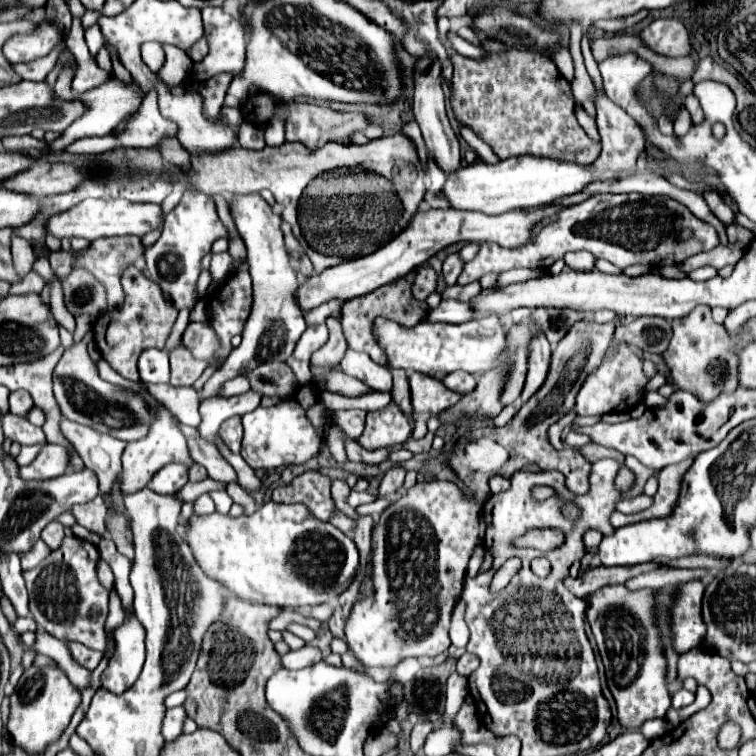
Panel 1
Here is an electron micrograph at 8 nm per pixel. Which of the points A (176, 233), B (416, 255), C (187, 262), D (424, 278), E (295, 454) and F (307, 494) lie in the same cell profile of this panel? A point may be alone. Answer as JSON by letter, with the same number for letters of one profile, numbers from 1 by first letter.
{"A":1,"B":2,"C":1,"D":3,"E":4,"F":5}

